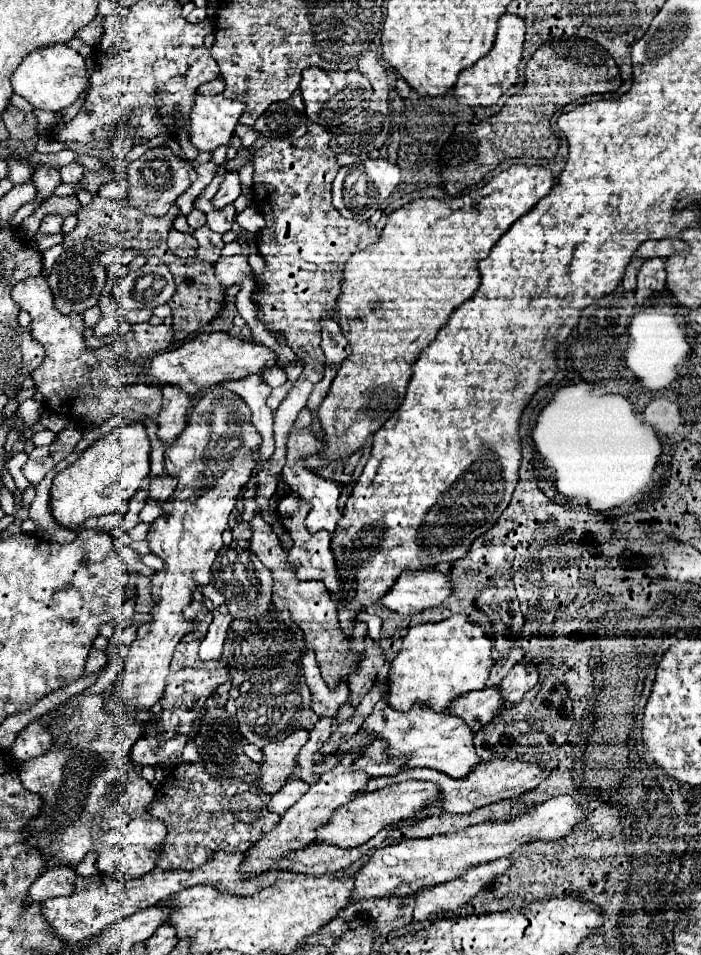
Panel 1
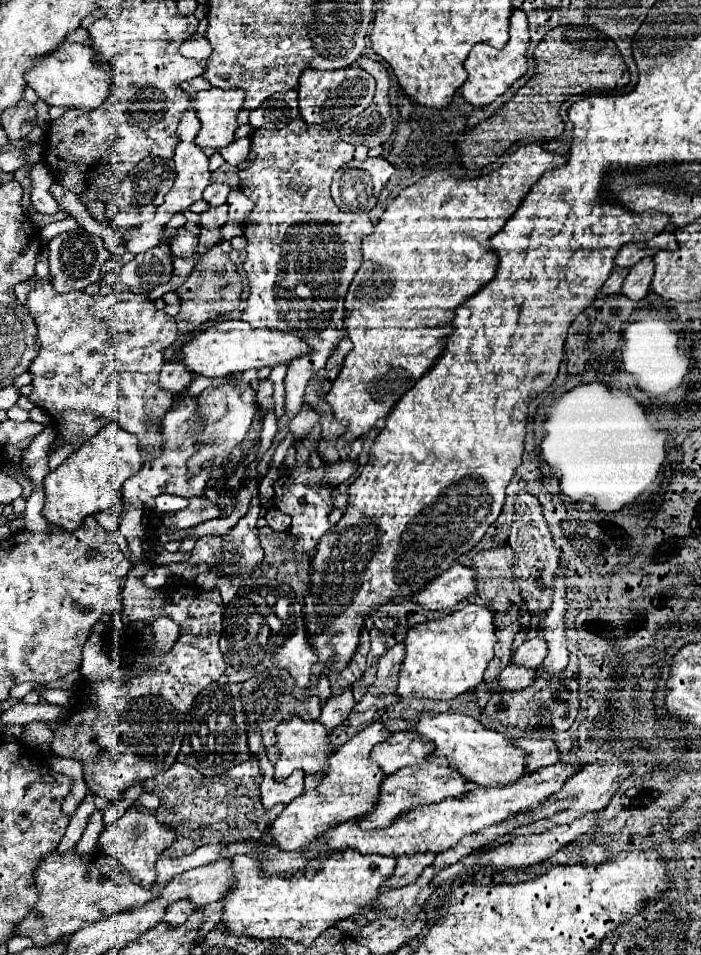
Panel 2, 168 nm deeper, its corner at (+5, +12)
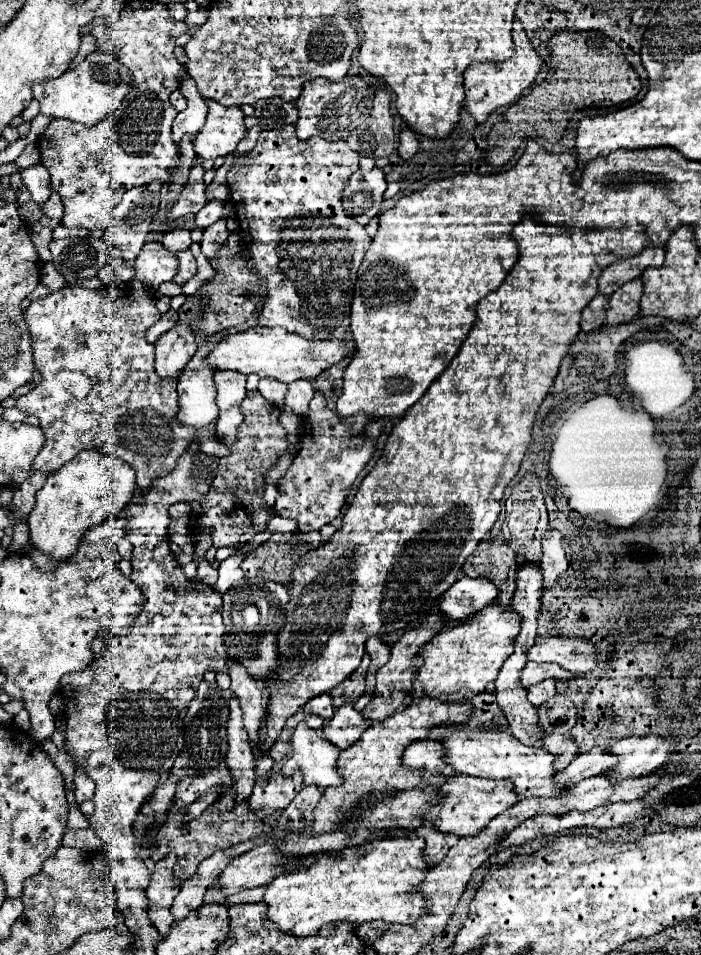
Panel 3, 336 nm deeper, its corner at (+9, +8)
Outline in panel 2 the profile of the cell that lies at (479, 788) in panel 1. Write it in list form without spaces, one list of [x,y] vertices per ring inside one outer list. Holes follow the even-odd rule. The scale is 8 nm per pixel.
[[[516,740],[516,744],[520,744],[524,748],[524,752],[528,752],[528,770],[538,770],[544,766],[552,766],[560,760],[560,754],[554,746],[552,740]]]

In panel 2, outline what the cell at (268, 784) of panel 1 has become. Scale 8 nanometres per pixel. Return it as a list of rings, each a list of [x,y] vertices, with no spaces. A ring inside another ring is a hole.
[[[292,716],[290,720],[284,722],[284,726],[278,726],[278,732],[274,738],[276,738],[276,748],[280,750],[280,756],[274,762],[276,780],[286,780],[294,770],[304,770],[308,774],[326,772],[326,760],[330,756],[330,740],[324,724],[320,724],[318,720],[304,722],[298,716]]]

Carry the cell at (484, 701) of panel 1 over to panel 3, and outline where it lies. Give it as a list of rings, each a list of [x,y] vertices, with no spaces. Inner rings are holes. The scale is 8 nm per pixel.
[[[526,662],[526,666],[522,668],[522,686],[528,688],[532,684],[538,684],[542,680],[554,678],[554,680],[572,680],[578,678],[580,674],[572,674],[564,668],[560,668],[558,664],[538,664],[538,662]]]

